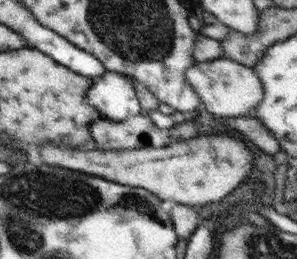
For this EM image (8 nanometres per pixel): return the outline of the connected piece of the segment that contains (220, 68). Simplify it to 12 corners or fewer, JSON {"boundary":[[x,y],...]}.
{"boundary":[[223,56],[185,73],[208,114],[250,116],[256,73]]}

